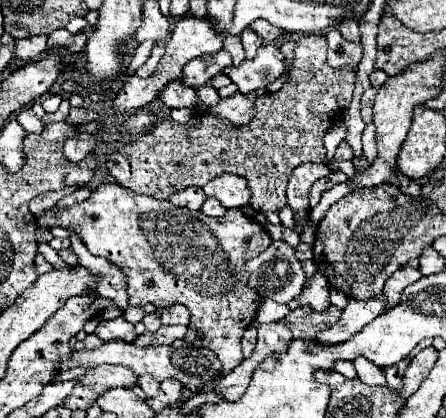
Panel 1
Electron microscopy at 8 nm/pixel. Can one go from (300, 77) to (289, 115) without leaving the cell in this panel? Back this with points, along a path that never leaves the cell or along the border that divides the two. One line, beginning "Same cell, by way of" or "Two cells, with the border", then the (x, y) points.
Same cell, by way of (292, 85)

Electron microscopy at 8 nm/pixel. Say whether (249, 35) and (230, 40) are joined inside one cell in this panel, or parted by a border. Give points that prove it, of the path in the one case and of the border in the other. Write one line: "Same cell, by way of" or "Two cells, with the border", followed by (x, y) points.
Two cells, with the border (239, 34), (241, 37), (242, 47), (246, 59)

